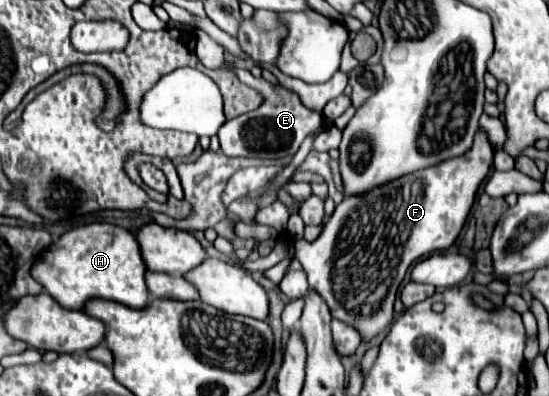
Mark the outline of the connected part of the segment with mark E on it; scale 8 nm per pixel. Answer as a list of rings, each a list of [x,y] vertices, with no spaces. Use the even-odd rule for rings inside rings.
[[[237,69],[235,73],[245,85],[253,87],[257,93],[263,95],[263,105],[251,113],[239,115],[223,123],[223,127],[219,129],[219,143],[221,151],[227,157],[261,157],[261,159],[293,157],[301,143],[307,137],[313,137],[323,127],[323,113],[305,107],[297,93],[283,87],[271,87],[267,81],[255,79],[245,69]]]

